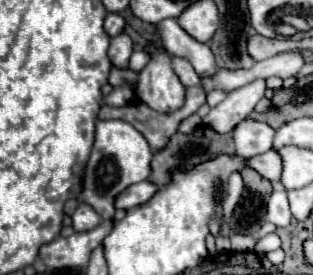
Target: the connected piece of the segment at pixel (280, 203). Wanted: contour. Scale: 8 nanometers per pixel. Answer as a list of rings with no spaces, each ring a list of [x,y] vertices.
[[[274,191],[270,201],[268,201],[268,213],[266,219],[272,221],[278,227],[288,227],[292,223],[292,213],[288,207],[288,197],[286,191]]]

